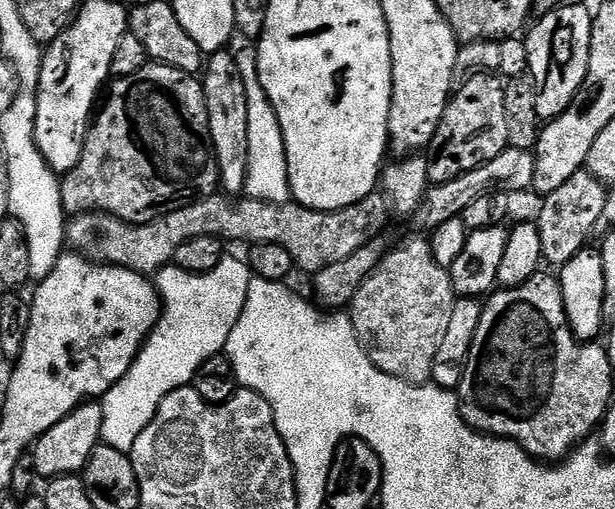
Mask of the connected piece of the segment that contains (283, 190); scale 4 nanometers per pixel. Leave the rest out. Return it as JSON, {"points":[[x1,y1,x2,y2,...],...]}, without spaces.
{"points":[[254,47,243,48,234,53,241,82,247,87,247,110,249,112,249,170,247,171,246,195,253,200,270,204,285,204,292,199,289,186,289,166,285,154,285,144,277,116,270,102,267,101,262,86,259,84,257,70,257,52]]}

